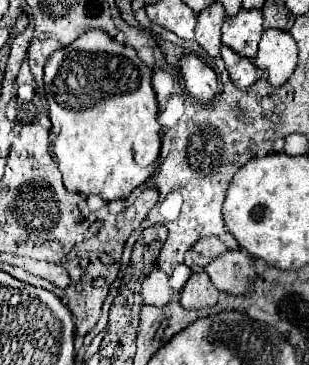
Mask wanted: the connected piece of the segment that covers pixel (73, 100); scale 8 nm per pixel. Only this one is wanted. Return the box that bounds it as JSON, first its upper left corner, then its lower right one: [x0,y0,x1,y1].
[45,28,161,200]

